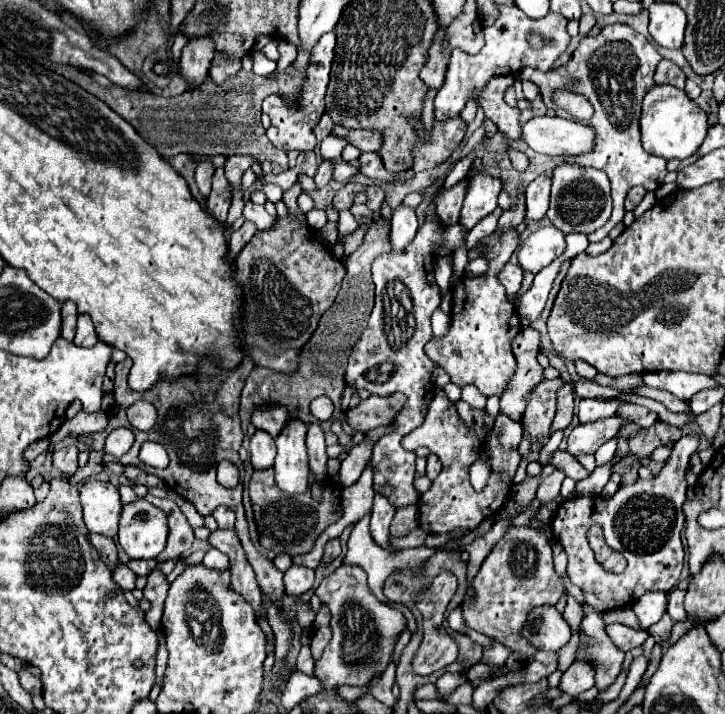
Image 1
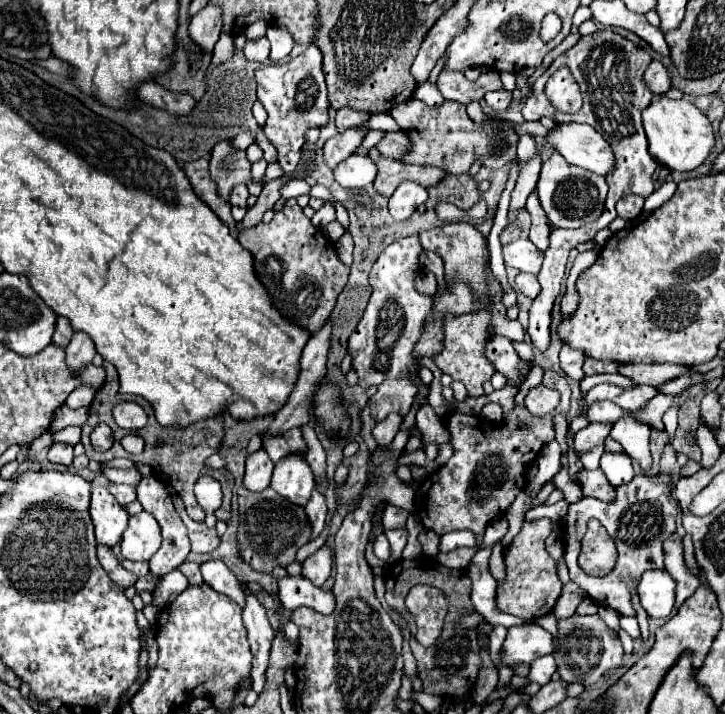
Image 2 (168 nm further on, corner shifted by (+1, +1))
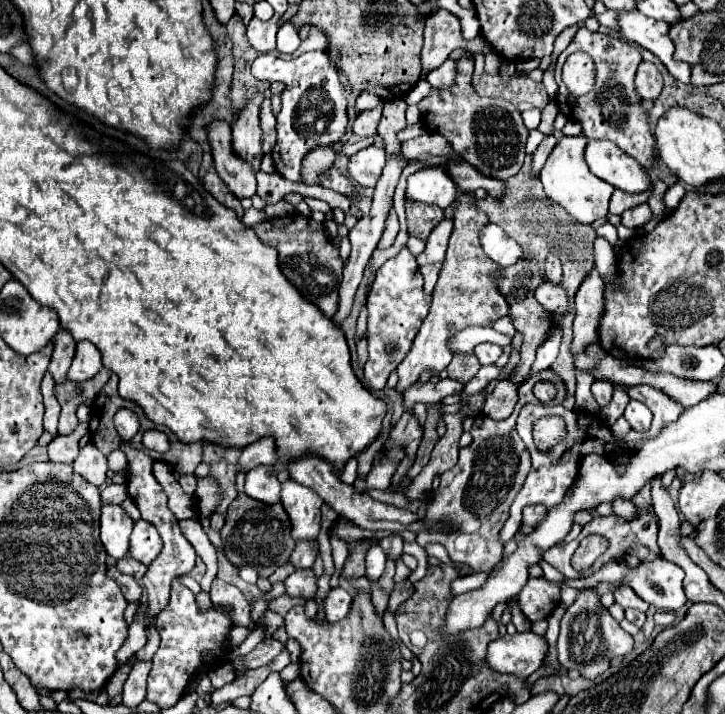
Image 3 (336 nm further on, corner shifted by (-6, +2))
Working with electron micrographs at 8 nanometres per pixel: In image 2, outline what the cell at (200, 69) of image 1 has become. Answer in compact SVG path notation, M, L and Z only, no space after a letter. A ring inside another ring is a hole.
M207 4L205 8L201 8L201 12L197 12L191 18L189 34L195 40L195 44L199 44L205 52L213 50L213 46L219 40L221 26L223 26L221 16L223 16L223 12L219 12L219 8L215 8L215 4Z

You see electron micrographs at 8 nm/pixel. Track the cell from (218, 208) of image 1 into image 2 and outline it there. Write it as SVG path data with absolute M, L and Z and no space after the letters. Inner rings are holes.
M223 140L215 144L211 152L211 180L217 182L217 190L221 196L229 196L231 188L241 182L259 182L265 184L267 180L253 180L251 176L251 162L247 160L245 150L237 150L231 140Z

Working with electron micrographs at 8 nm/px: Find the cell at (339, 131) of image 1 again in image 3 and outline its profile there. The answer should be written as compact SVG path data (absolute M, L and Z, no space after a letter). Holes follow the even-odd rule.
M424 133L420 137L404 141L402 143L402 155L406 159L414 159L414 161L456 157L454 151L450 151L450 145L446 143L446 139L442 139L442 135L434 135L434 133L430 133L430 135Z

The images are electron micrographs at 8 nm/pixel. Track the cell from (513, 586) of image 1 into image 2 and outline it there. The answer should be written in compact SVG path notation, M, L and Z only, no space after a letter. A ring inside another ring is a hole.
M549 518L523 522L521 532L515 536L513 544L505 550L505 566L507 566L507 580L503 586L497 588L497 606L499 610L519 616L523 620L537 620L549 614L561 596L561 580L555 570L555 560L545 550L545 538L553 532L553 524Z

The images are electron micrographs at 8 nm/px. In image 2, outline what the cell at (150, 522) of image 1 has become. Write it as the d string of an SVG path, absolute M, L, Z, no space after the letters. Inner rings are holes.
M147 512L135 514L129 518L129 526L123 532L121 554L127 560L147 562L161 546L161 532L155 518Z

